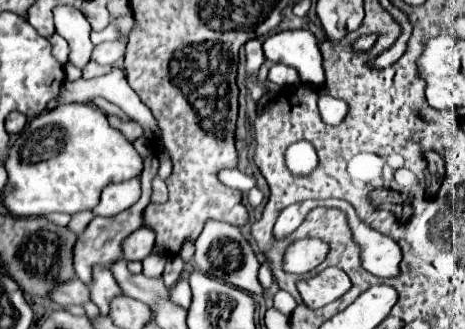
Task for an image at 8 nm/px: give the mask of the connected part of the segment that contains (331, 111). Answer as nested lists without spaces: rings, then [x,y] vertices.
[[[321,91],[317,103],[322,120],[329,125],[338,125],[347,114],[347,103]]]

